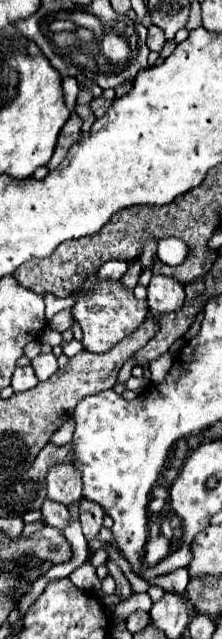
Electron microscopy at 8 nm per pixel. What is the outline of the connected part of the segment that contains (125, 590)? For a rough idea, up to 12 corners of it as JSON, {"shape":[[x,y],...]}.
{"shape":[[106,561],[110,575],[116,581],[116,595],[130,599],[132,587],[118,565]]}

